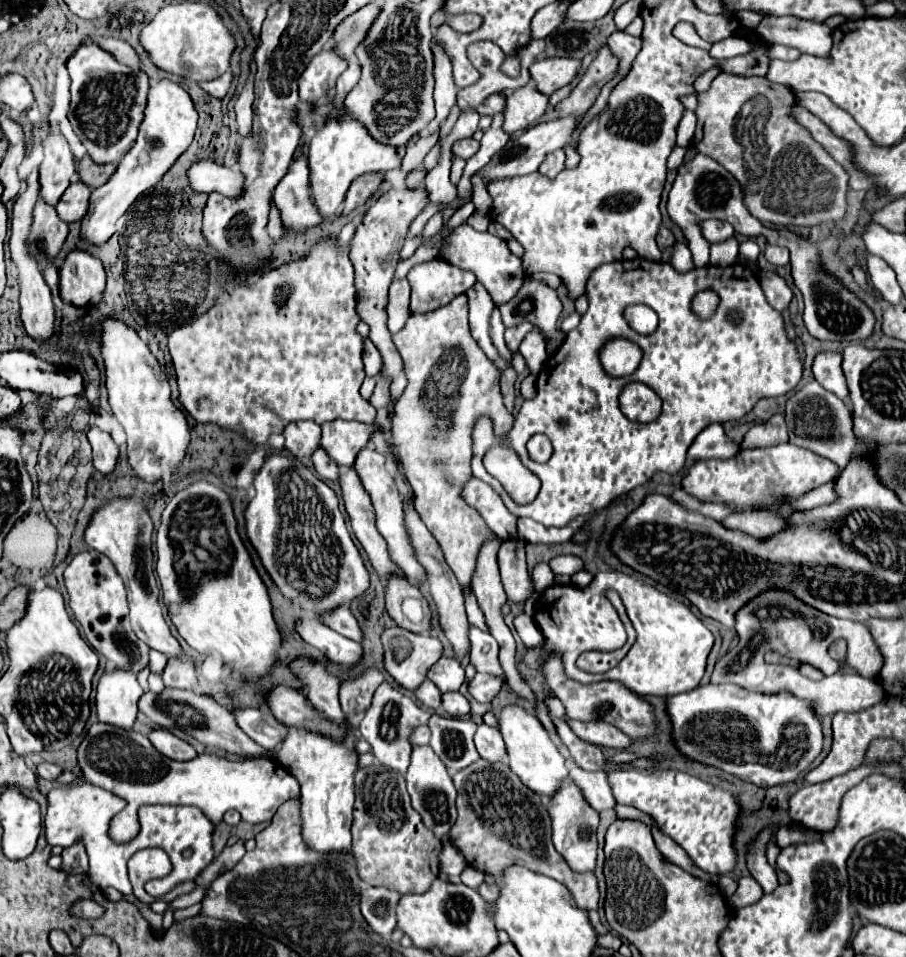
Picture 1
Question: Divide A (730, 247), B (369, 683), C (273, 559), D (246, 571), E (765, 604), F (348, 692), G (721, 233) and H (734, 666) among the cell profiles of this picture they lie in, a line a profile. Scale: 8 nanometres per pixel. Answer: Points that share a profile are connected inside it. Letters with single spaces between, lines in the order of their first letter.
A
B F
C
D
E H
G

